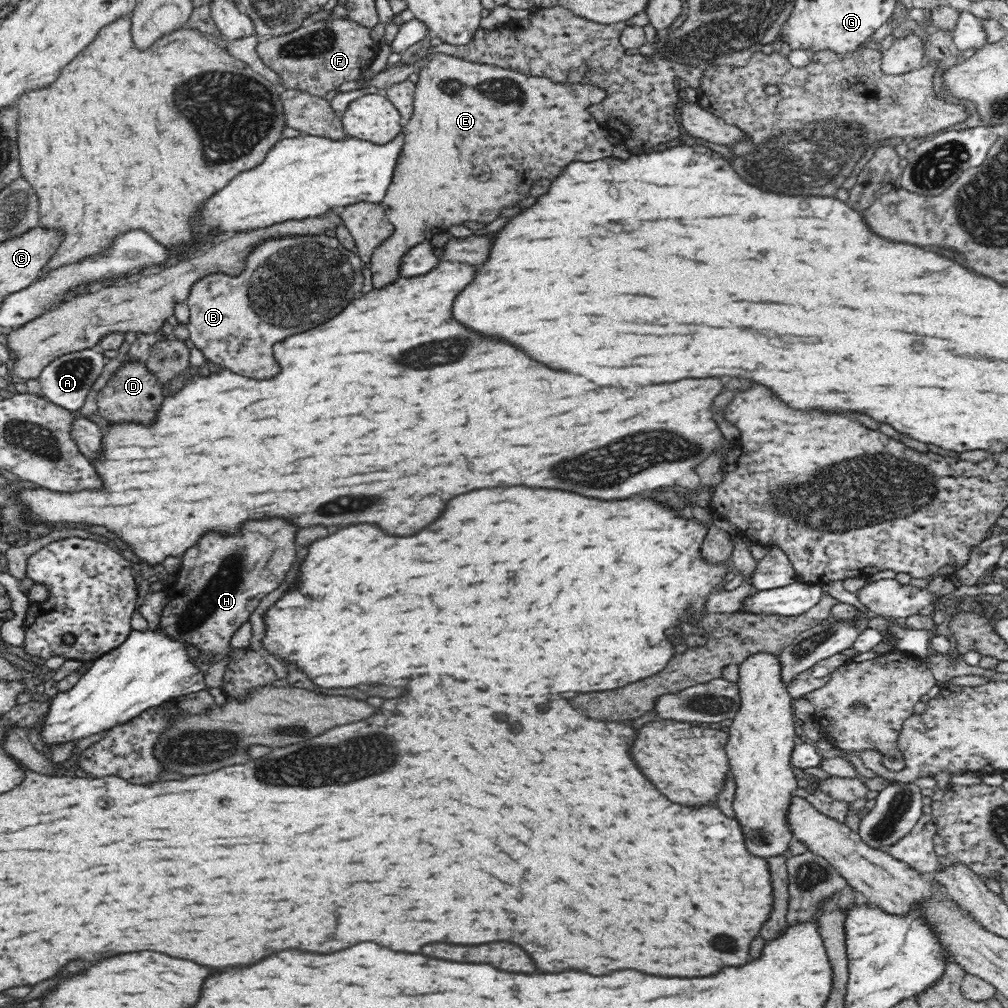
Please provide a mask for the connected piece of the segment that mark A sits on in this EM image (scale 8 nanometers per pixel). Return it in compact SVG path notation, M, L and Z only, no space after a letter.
M80 349L78 352L64 353L52 360L38 377L42 390L41 396L68 410L78 410L84 404L88 391L102 372L106 358L97 349Z

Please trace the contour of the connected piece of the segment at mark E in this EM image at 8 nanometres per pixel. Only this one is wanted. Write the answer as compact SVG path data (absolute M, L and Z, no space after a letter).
M429 52L421 61L419 66L418 81L415 83L413 96L413 114L408 119L408 124L404 126L403 150L399 156L397 167L392 179L392 184L387 188L385 197L381 205L387 213L388 220L392 223L393 232L379 247L375 248L368 265L371 265L373 288L384 288L386 284L392 284L400 276L400 260L402 256L413 246L417 246L423 241L432 240L432 236L440 234L448 226L462 224L462 222L492 222L498 218L500 208L512 206L514 202L526 198L528 188L531 187L534 179L556 178L572 160L588 162L600 160L606 156L613 156L614 141L608 133L590 113L588 106L600 103L605 99L604 90L589 84L560 84L554 83L546 77L528 76L521 72L516 72L507 68L502 68L494 64L480 64L468 60L462 60L456 56L450 56L443 52Z

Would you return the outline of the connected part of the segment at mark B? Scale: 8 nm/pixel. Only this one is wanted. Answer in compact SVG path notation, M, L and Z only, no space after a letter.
M324 233L268 238L256 244L256 248L248 253L244 260L244 270L236 276L212 272L210 276L194 282L185 302L189 308L186 326L194 346L202 350L210 362L224 366L236 374L264 380L280 372L272 356L272 344L284 340L286 336L324 324L326 320L342 312L351 300L360 298L364 282L364 262L336 237L328 237Z

